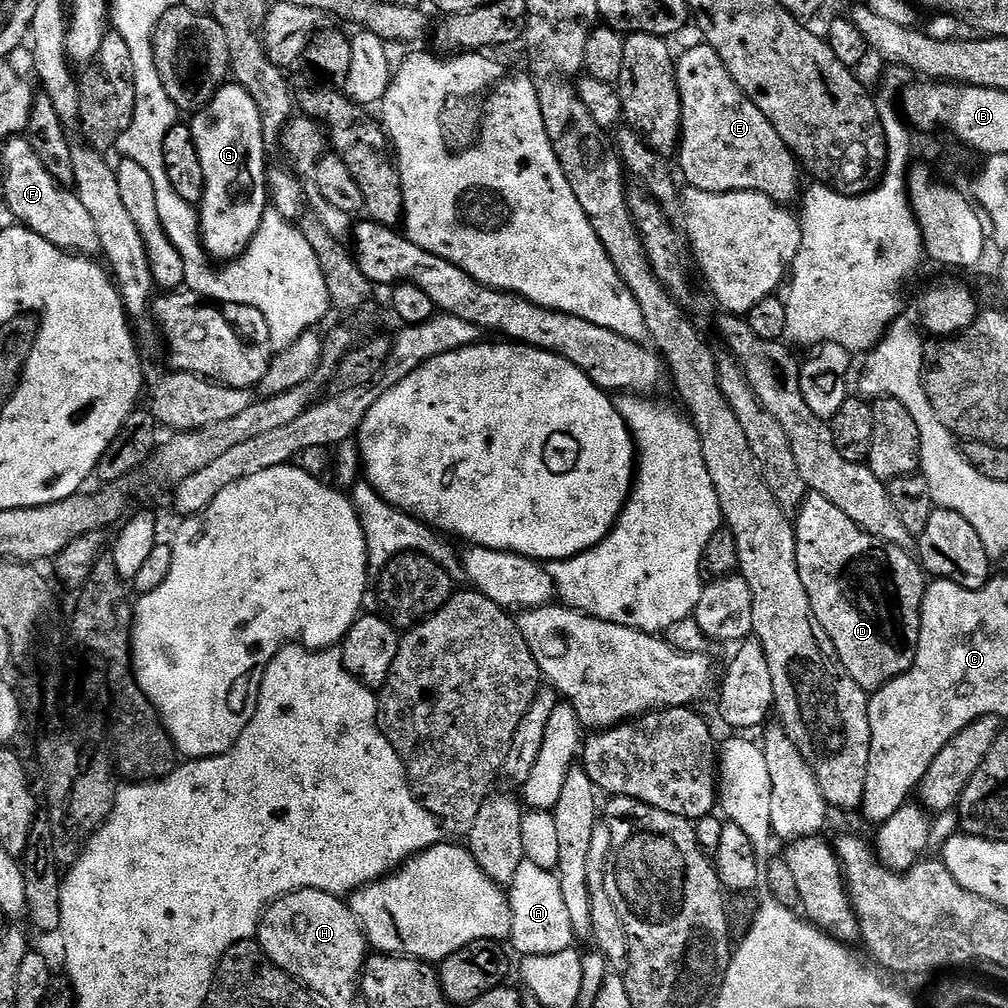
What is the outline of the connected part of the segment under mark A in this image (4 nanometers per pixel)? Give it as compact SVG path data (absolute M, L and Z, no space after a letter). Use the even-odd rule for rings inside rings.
M526 858L519 864L510 880L512 886L508 888L508 897L513 918L511 943L514 942L518 948L525 948L523 951L527 955L550 955L573 947L576 927L562 892L559 873L540 867Z

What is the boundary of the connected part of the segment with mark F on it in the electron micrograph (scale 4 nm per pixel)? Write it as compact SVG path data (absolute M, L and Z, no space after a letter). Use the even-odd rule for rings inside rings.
M12 138L7 141L8 150L8 173L4 176L4 196L8 199L8 206L13 214L17 216L17 221L23 222L33 232L44 236L52 244L58 244L61 248L73 253L83 254L89 258L95 257L96 251L101 251L102 237L100 227L96 225L96 220L90 216L90 210L82 204L75 191L66 189L61 181L52 175L44 159L40 157L35 144L28 138Z

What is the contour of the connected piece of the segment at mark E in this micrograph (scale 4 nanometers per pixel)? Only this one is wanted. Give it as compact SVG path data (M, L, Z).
M707 42L697 48L679 53L676 78L680 82L680 101L684 107L682 139L678 149L679 171L698 188L699 193L710 192L761 192L777 202L788 202L800 188L800 172L796 169L797 157L785 144L775 124L757 106L756 101L736 84L726 62Z

